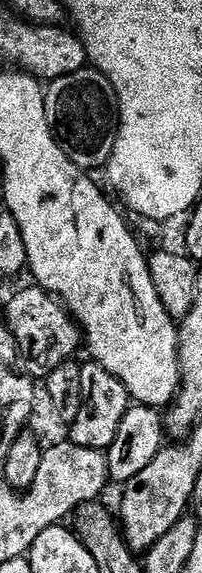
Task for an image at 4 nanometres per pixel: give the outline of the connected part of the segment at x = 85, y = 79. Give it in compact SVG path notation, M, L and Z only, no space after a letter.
M82 69L52 80L44 88L44 93L47 125L66 157L86 173L93 173L96 167L104 168L109 161L107 153L113 153L119 130L119 111L115 106L115 95L105 76L96 69Z

